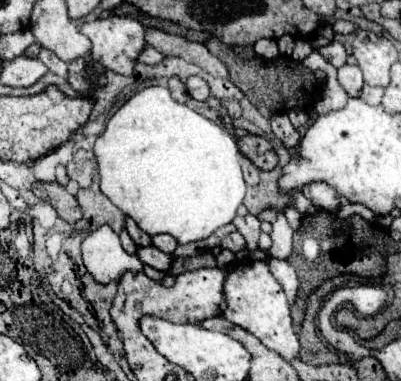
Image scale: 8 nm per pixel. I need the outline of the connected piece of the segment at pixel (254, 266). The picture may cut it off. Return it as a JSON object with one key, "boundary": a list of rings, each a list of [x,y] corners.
{"boundary":[[[254,260],[232,268],[226,274],[224,298],[226,298],[226,310],[222,312],[222,316],[226,320],[254,334],[264,346],[278,352],[284,360],[292,360],[298,356],[300,344],[298,344],[298,336],[292,330],[292,318],[290,318],[290,306],[286,294],[280,288],[280,284],[272,278],[266,262]]]}

